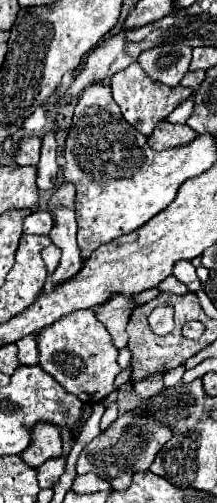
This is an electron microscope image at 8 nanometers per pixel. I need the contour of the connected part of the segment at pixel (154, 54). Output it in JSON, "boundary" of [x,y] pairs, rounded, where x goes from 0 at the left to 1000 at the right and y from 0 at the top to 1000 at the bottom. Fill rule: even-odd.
{"boundary":[[[751,87],[650,103],[641,127],[696,155],[760,163],[770,171],[816,171],[825,159],[871,139],[880,95],[853,87]]]}

